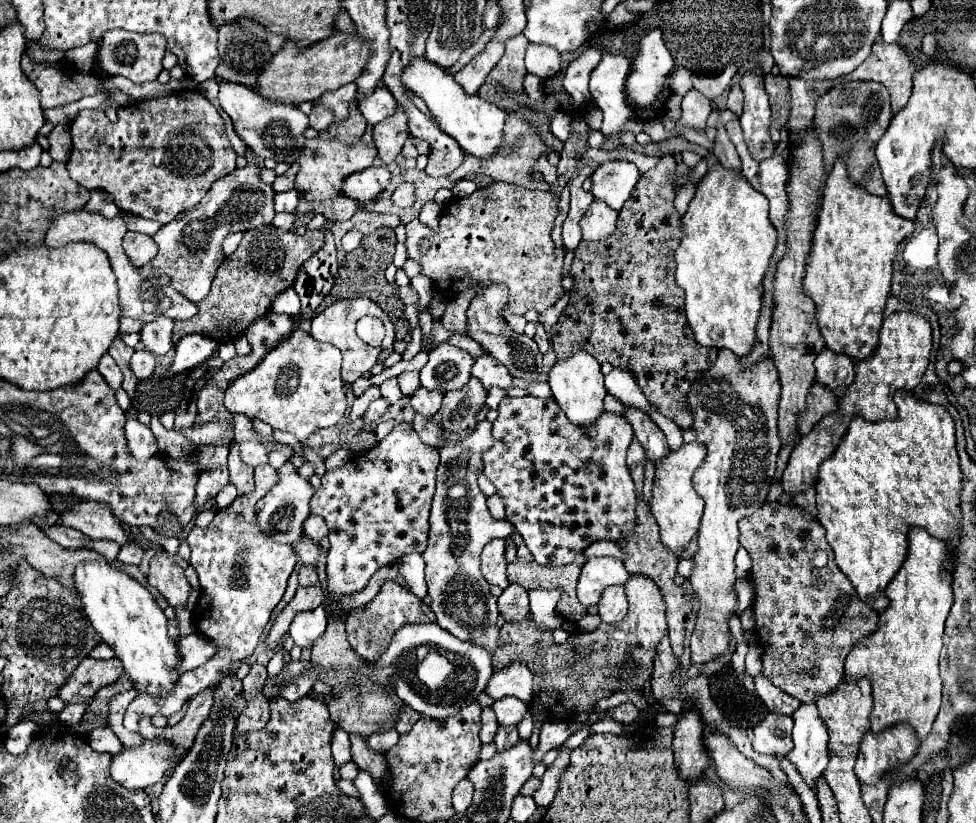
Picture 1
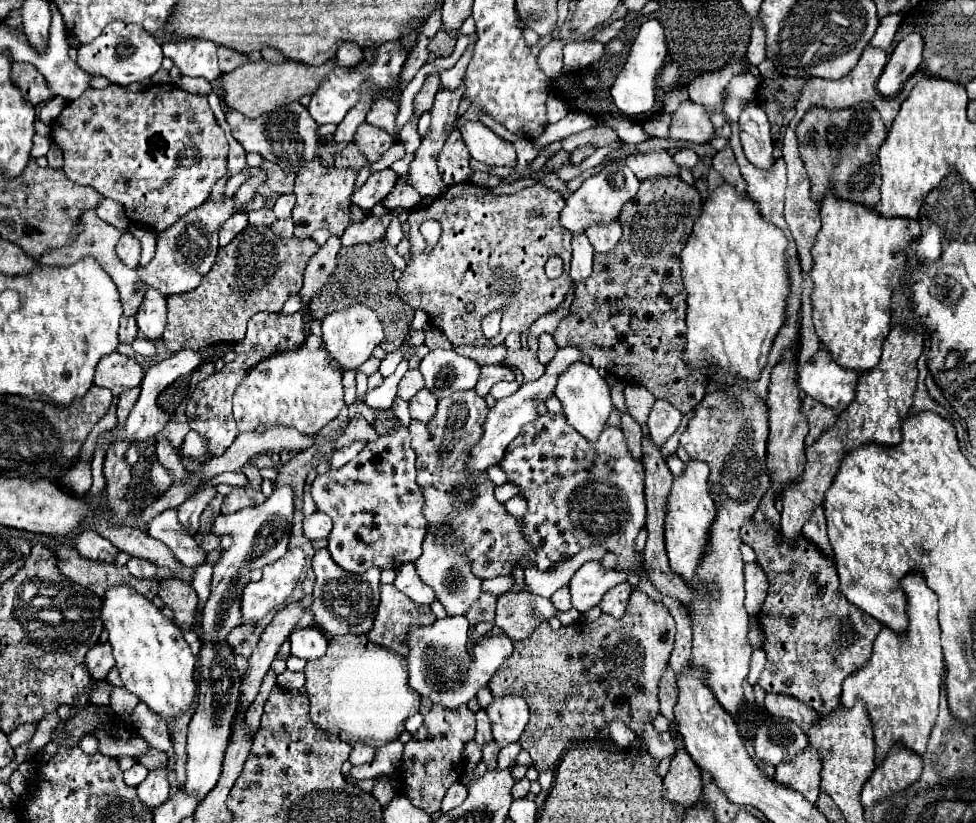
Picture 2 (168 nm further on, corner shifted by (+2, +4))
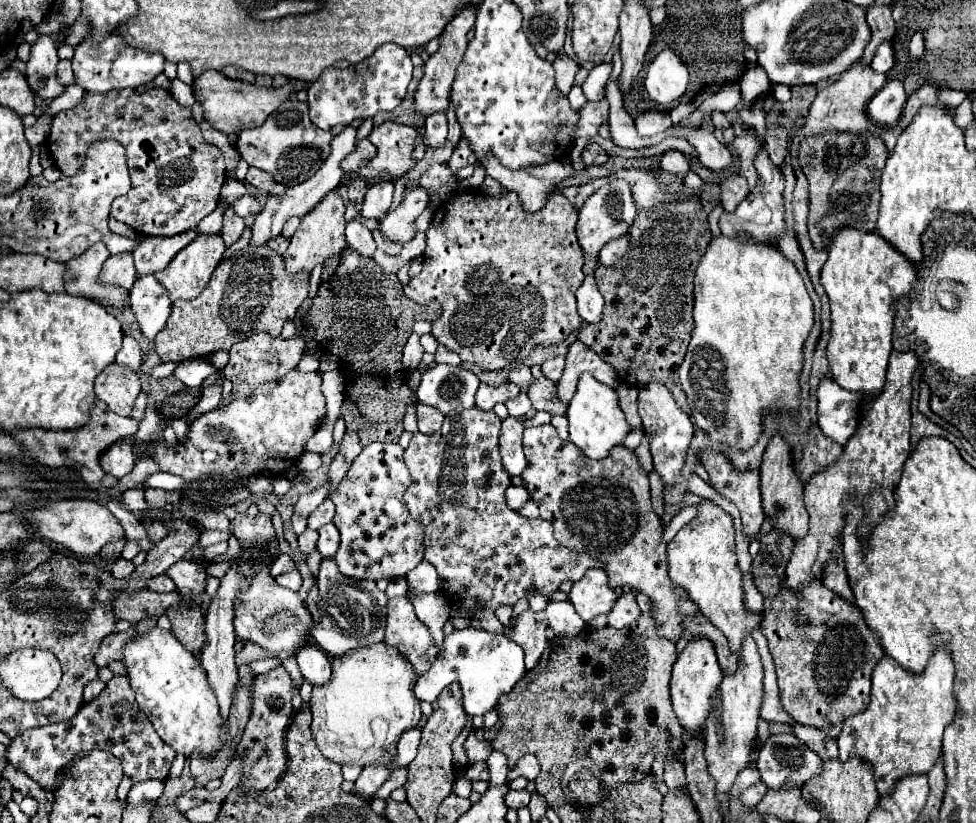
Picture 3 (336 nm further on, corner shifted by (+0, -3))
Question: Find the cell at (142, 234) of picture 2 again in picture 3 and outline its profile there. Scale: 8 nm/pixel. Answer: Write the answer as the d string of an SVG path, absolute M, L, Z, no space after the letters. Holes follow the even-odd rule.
M140 275L130 289L130 307L142 329L142 335L150 341L166 327L170 315L170 297L154 279L154 275Z

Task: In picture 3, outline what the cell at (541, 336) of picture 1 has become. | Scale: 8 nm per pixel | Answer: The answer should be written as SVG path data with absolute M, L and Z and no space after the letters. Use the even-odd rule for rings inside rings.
M560 355L550 357L550 359L546 359L546 361L542 363L542 373L544 373L548 379L552 379L554 383L556 383L556 379L560 379L562 369L564 369L564 357L560 357Z

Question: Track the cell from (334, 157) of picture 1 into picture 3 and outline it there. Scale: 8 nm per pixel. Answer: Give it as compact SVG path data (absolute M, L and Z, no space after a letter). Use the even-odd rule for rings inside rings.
M332 191L332 193L324 195L324 199L308 215L304 215L300 219L300 227L292 235L290 247L284 253L288 271L292 271L292 273L308 271L310 273L316 265L322 265L324 259L340 253L346 247L346 237L344 237L344 229L346 229L344 209L346 209L346 203L342 201L342 197L336 191Z

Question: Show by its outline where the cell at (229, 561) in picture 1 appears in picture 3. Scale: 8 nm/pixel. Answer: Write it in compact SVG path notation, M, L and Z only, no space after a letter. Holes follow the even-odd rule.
M292 569L292 571L288 571L288 573L278 575L278 577L276 577L276 583L278 583L280 587L290 589L290 591L298 591L298 589L302 587L302 575L300 575L298 569Z

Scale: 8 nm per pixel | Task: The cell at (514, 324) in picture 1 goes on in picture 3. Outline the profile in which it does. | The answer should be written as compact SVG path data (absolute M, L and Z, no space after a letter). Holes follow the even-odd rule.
M520 363L518 367L512 367L510 373L508 373L508 379L512 383L516 383L518 387L526 387L530 381L532 381L532 373L530 373L530 367L526 363Z

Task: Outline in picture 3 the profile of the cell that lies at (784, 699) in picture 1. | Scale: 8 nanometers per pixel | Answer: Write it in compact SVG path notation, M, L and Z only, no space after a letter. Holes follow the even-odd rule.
M790 723L790 727L800 741L804 741L814 753L818 753L818 757L822 757L822 759L838 757L836 739L830 739L818 727L808 727L808 725L800 725L800 723Z

